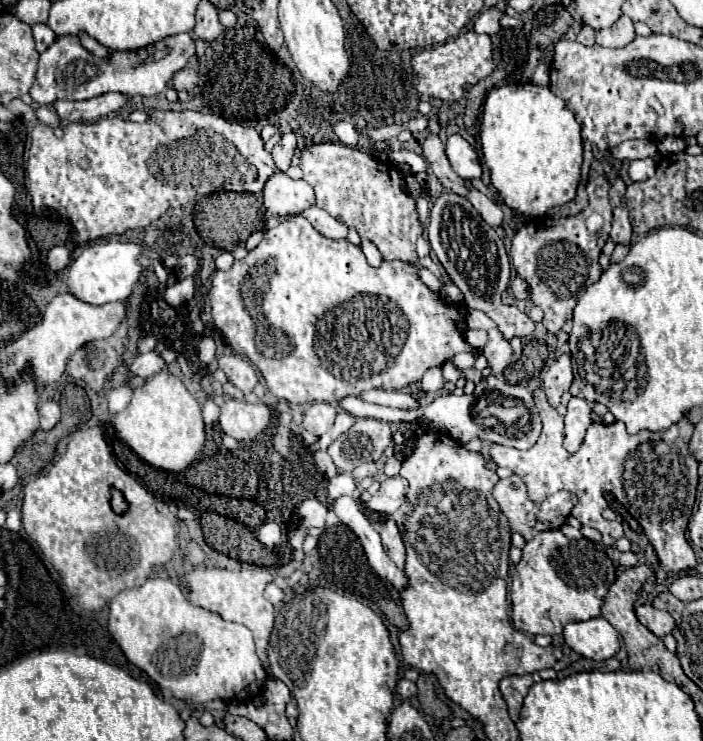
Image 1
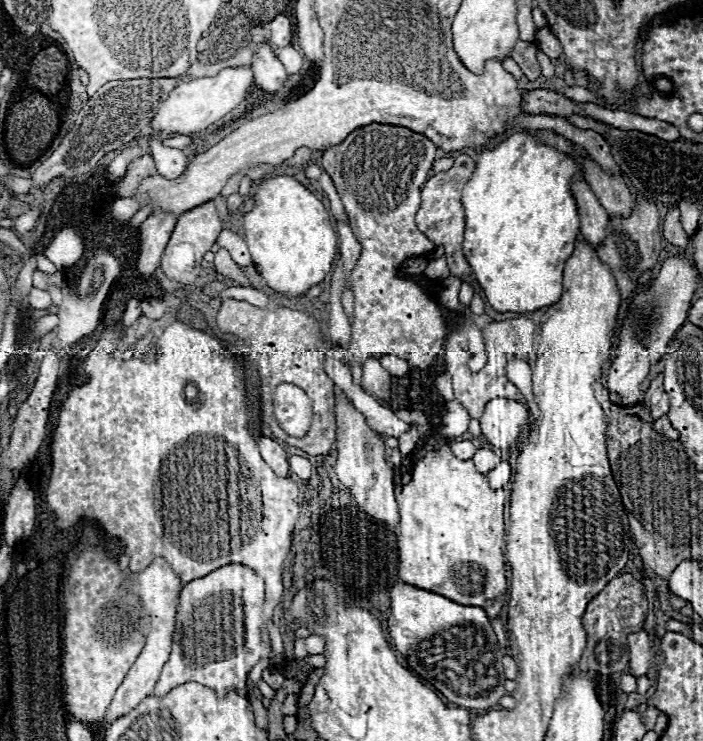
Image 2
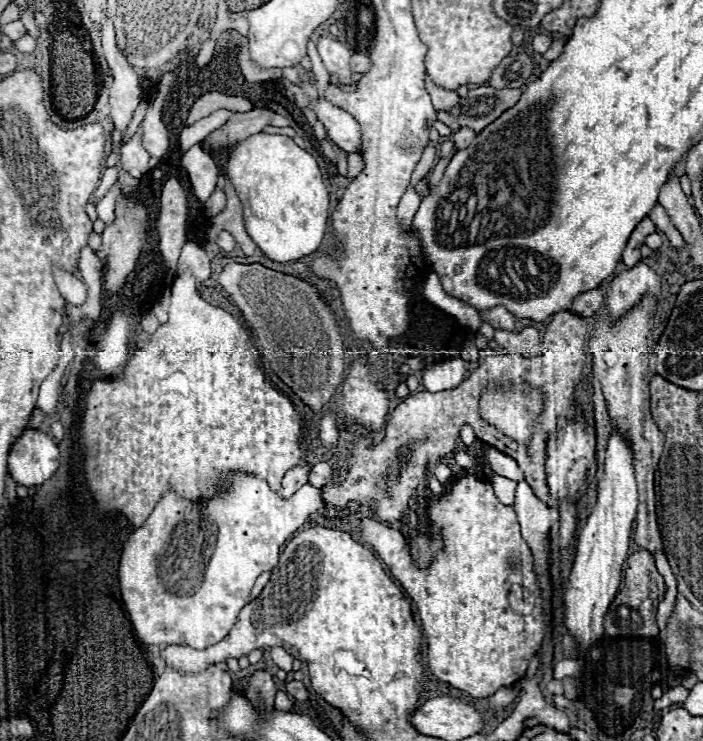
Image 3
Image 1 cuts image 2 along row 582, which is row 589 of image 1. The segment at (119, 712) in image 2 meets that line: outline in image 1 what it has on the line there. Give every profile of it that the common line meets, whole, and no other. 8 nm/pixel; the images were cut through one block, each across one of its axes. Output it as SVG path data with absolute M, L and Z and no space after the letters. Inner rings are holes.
M162 576L148 578L138 588L122 590L110 602L108 630L134 666L144 670L160 688L170 690L176 698L188 704L204 704L218 698L226 702L252 700L262 692L262 684L270 674L260 664L254 650L254 636L246 626L226 622L218 614L190 604L180 586Z

